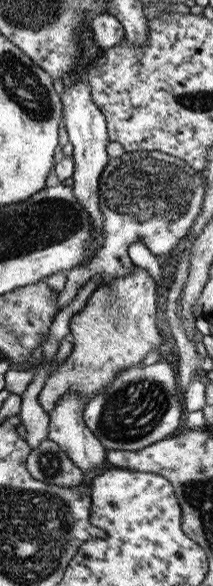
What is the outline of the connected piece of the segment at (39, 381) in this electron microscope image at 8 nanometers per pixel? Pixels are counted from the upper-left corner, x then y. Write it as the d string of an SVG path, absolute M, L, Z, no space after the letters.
M52 357L49 362L45 362L45 364L35 372L33 379L23 394L20 395L21 403L18 417L25 430L25 443L30 448L37 447L39 443L47 437L48 417L37 403L37 396L39 390L43 387L47 369L53 359L54 357Z

